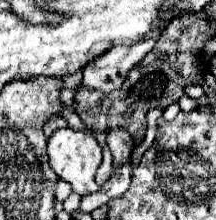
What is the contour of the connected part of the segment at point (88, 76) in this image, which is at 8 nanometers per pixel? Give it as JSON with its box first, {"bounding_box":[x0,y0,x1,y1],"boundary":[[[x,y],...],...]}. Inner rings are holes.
{"bounding_box":[83,39,157,95],"boundary":[[[143,39],[135,45],[111,47],[101,55],[101,59],[95,59],[83,69],[83,85],[87,89],[103,91],[105,95],[119,89],[127,79],[127,73],[145,57],[147,51],[151,51],[155,41],[157,39]]]}

